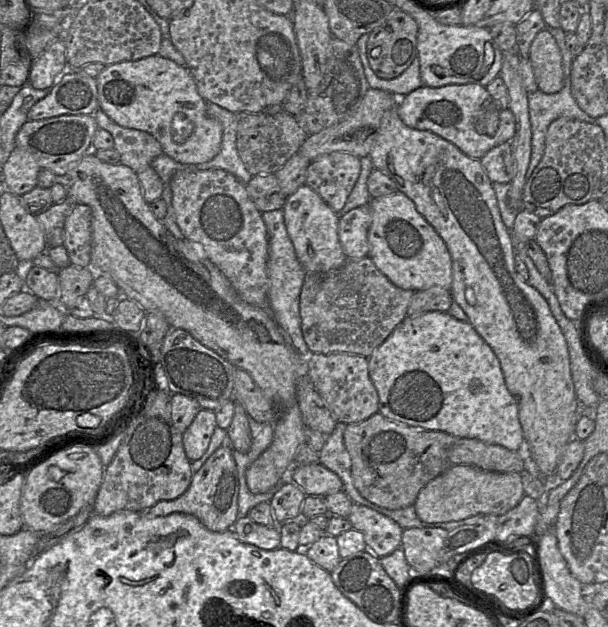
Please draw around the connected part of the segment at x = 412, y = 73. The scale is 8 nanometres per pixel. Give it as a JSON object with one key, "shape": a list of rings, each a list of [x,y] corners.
{"shape":[[[369,34],[362,35],[357,43],[356,48],[361,59],[366,80],[372,89],[378,89],[389,92],[397,97],[404,97],[412,91],[424,86],[420,78],[420,61],[418,56],[412,61],[411,65],[397,78],[385,80],[377,77],[370,67],[367,58],[367,43]]]}

